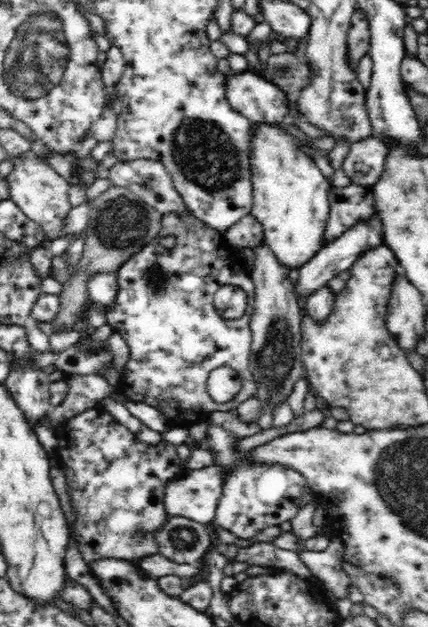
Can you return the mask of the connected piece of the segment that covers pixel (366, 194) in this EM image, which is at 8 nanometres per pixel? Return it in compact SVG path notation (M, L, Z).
M350 182L344 187L328 190L329 213L321 232L320 243L325 246L346 231L356 219L362 219L376 208L376 194L372 186Z

